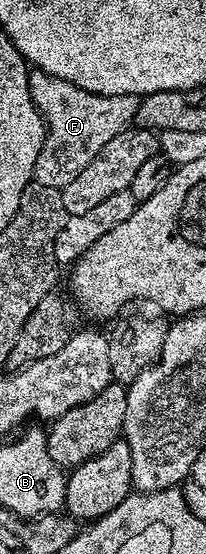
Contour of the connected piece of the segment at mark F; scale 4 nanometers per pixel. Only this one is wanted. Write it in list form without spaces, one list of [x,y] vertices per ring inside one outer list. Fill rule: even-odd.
[[[30,69],[28,87],[34,106],[42,113],[42,120],[46,123],[46,138],[34,168],[34,181],[44,187],[62,190],[72,183],[72,179],[76,179],[76,175],[80,175],[80,171],[84,171],[84,167],[88,167],[88,163],[104,151],[104,143],[108,143],[108,139],[116,139],[116,135],[131,128],[138,110],[137,97],[96,95],[64,79],[56,79],[43,69]]]

